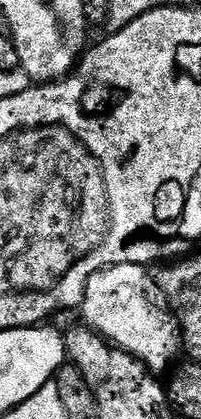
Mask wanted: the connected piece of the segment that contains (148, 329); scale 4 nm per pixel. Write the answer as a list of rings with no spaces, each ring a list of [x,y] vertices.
[[[136,263],[97,271],[87,281],[79,314],[85,318],[82,319],[84,326],[96,331],[128,355],[136,357],[150,371],[168,372],[174,366],[173,358],[179,355],[179,328],[174,316],[166,308],[165,312],[159,304],[153,303],[148,289],[145,288],[149,283],[145,271],[144,266]]]

